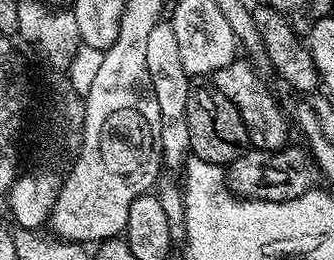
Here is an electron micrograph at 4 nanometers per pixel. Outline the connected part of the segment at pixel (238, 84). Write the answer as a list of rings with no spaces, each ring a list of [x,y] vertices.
[[[236,57],[231,63],[225,63],[220,69],[216,69],[212,76],[212,85],[220,89],[224,97],[232,101],[232,105],[239,110],[243,118],[244,128],[247,130],[249,146],[255,151],[278,151],[291,142],[290,129],[292,123],[287,112],[282,112],[273,93],[266,88],[263,77],[253,64],[245,58]]]

